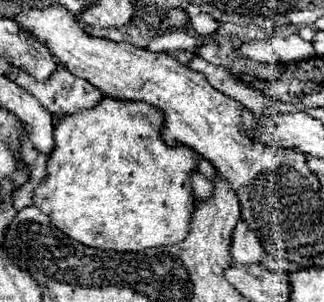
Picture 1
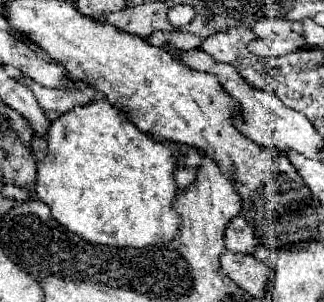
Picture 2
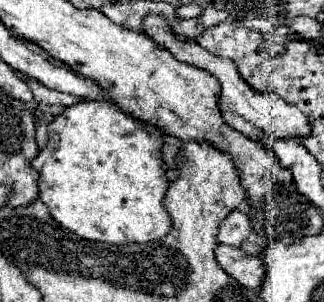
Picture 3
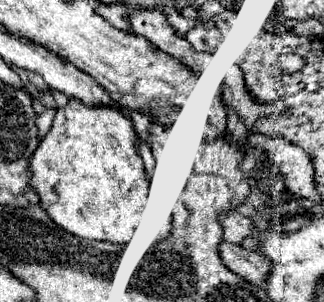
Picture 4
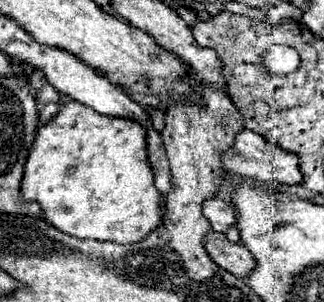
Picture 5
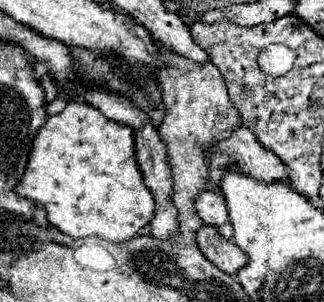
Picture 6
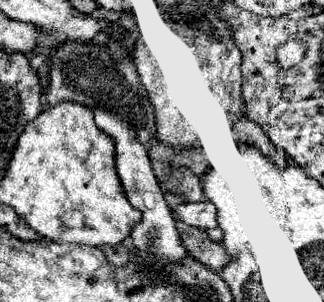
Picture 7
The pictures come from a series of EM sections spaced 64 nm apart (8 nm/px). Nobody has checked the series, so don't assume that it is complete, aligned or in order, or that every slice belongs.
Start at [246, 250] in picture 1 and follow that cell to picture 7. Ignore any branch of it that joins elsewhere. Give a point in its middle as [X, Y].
[202, 215]

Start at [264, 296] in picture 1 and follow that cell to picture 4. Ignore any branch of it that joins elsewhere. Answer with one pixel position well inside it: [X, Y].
[248, 264]

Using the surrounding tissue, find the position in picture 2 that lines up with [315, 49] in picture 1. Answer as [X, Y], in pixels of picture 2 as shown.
[312, 48]

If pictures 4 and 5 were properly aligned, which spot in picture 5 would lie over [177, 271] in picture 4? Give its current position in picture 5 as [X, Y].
[170, 266]

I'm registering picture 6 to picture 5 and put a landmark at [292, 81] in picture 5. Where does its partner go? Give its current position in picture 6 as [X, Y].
[287, 81]

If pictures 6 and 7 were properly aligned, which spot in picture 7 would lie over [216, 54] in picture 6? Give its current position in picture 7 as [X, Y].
[238, 42]

